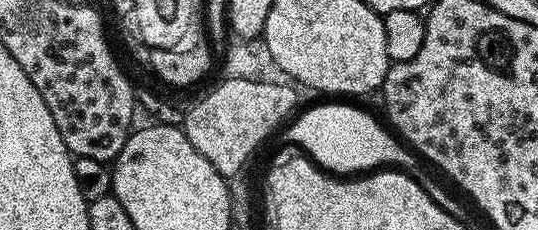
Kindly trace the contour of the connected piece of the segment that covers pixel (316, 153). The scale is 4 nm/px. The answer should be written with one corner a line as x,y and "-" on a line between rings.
350,102
334,103
338,104
318,104
315,108
308,109
298,121
295,119
281,133
282,149
279,150
277,157
298,158
309,164
310,168
372,170
378,162
390,162
388,168
398,170
413,170
416,167
415,153
408,150
405,143
395,139
385,127
382,129
368,113
353,108
350,105
353,103

